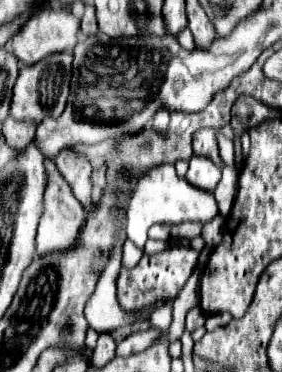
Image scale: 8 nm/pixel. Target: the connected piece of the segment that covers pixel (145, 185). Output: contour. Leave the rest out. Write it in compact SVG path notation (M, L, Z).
M158 165L150 169L144 177L140 177L134 195L128 205L128 239L136 247L144 247L148 235L148 227L154 223L182 223L182 221L200 221L208 223L218 213L218 205L212 191L202 191L188 183L186 179L178 179L174 165Z

